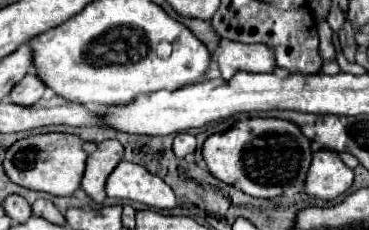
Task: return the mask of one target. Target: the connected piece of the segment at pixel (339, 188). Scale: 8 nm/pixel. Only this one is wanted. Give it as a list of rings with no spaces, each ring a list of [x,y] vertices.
[[[315,151],[313,163],[305,179],[305,191],[317,199],[331,201],[353,185],[353,169],[349,169],[335,151]]]

